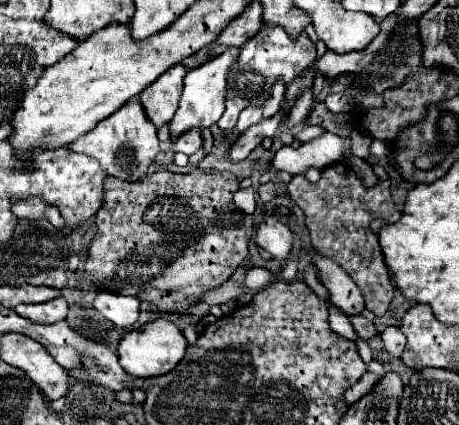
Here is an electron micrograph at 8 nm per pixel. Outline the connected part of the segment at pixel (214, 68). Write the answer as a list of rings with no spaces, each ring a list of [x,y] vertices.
[[[227,48],[221,56],[215,56],[215,58],[207,60],[205,64],[187,72],[185,88],[183,88],[181,102],[179,102],[179,110],[175,112],[175,116],[171,120],[171,136],[179,136],[179,134],[183,134],[191,128],[201,128],[201,126],[209,128],[209,126],[217,124],[217,120],[225,112],[227,78],[229,78],[231,66],[235,64],[237,56],[239,56],[239,48]]]

